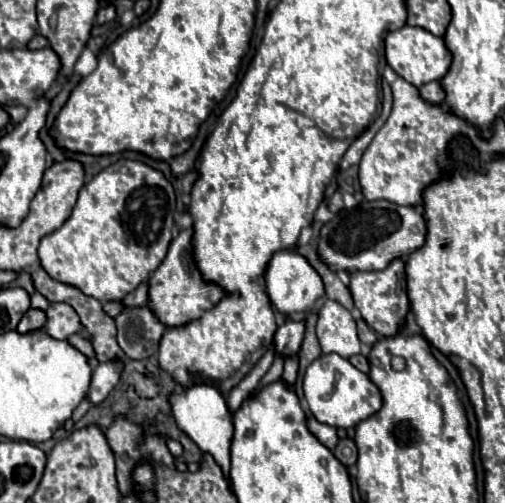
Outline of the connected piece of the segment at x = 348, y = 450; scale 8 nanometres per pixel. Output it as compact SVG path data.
M341 439L333 453L345 467L351 467L357 463L357 447L355 447L353 439Z

